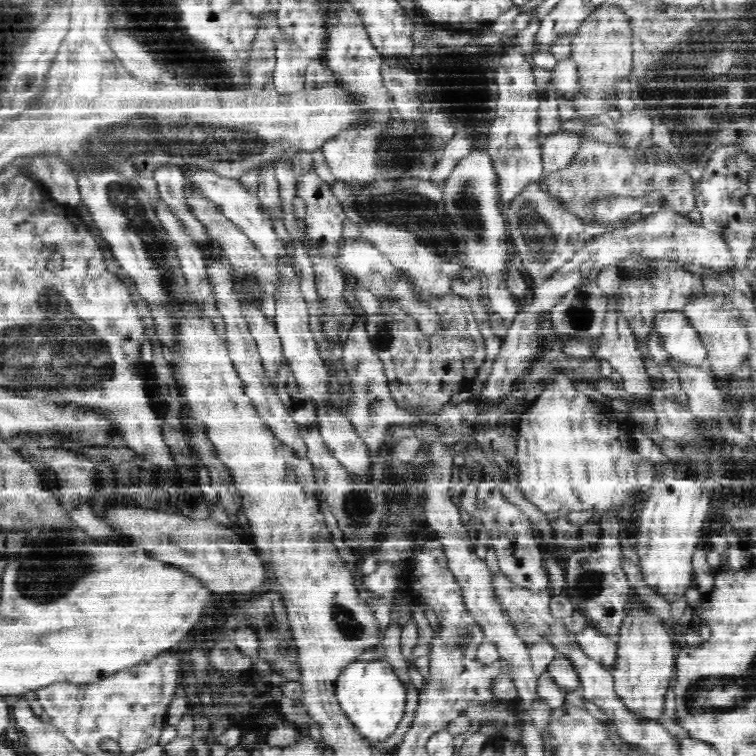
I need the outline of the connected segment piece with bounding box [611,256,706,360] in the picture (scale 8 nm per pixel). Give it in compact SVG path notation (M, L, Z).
M648 257L640 258L640 264L618 272L619 283L617 293L611 302L611 310L621 316L629 326L635 338L635 347L639 350L642 358L650 360L650 340L652 334L653 320L662 311L683 312L686 306L696 302L702 294L705 294L703 280L690 271L681 267L668 267L664 264L656 264L654 259Z

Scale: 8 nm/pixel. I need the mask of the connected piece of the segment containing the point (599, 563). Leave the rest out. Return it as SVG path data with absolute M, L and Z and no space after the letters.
M602 516L598 522L604 526L604 538L600 544L588 550L576 550L572 556L568 556L566 562L566 584L570 600L578 611L587 619L587 624L596 627L599 631L612 636L618 636L623 621L627 618L627 606L633 598L633 590L630 588L630 580L624 572L626 551L620 546L618 532L618 519Z

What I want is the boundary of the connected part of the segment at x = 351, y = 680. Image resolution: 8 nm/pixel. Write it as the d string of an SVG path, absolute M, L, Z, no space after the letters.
M385 659L357 660L338 678L336 696L342 709L372 743L388 742L406 714L406 686Z

